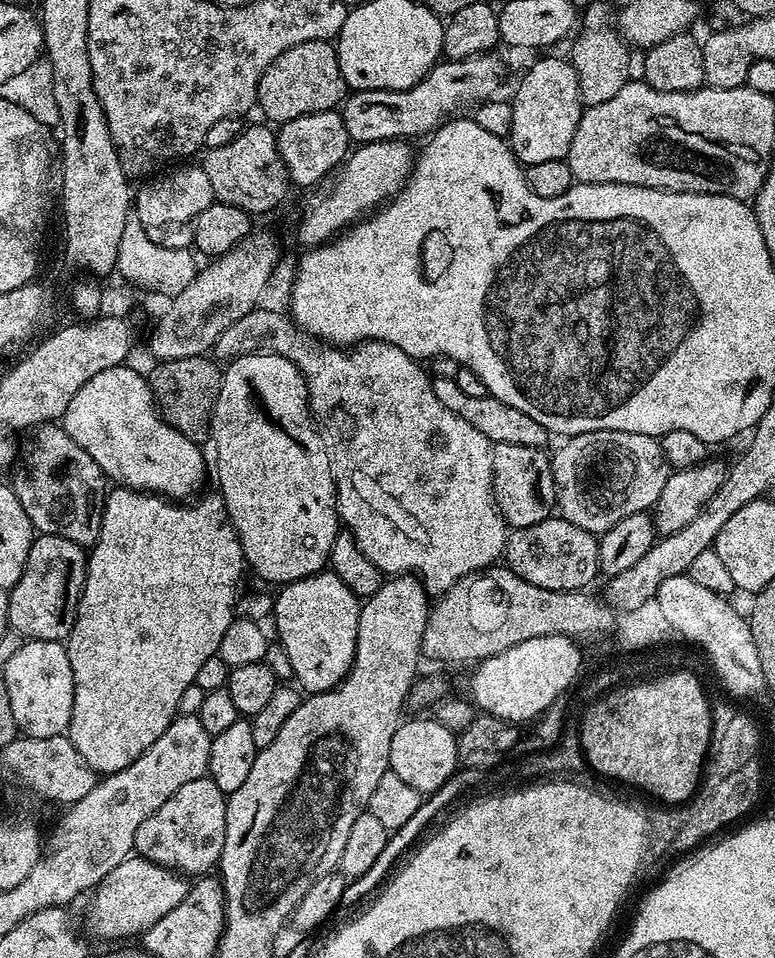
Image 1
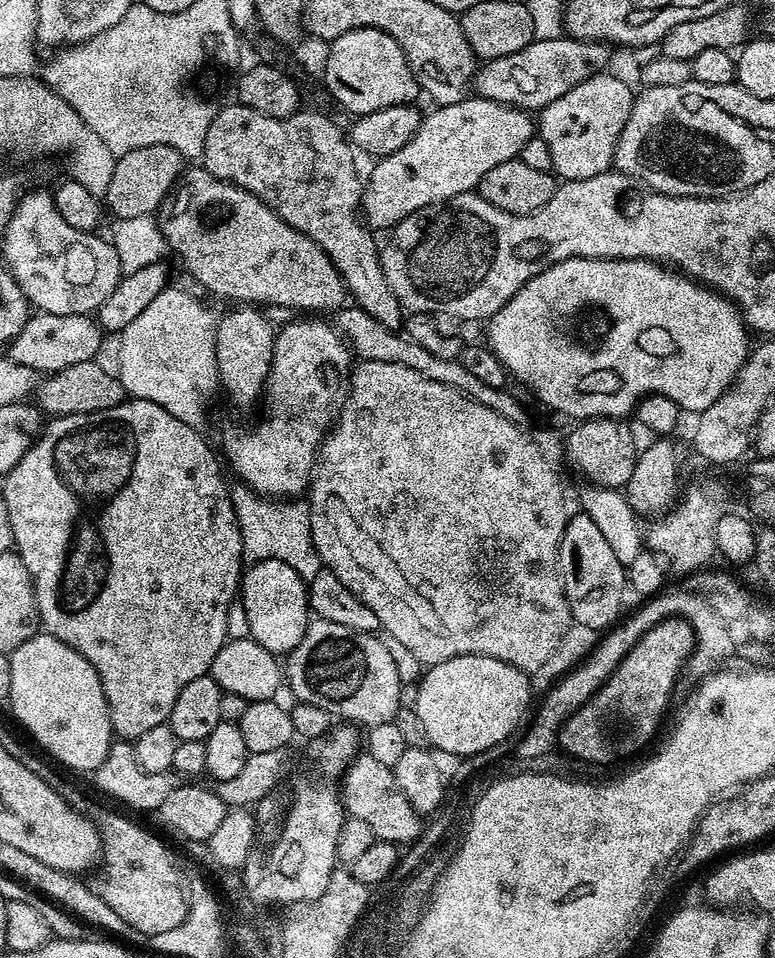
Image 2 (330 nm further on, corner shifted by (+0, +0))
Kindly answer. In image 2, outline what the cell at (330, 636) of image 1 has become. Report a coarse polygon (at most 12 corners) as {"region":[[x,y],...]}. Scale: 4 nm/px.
{"region":[[294,567],[243,569],[238,599],[249,637],[289,654],[310,623]]}

